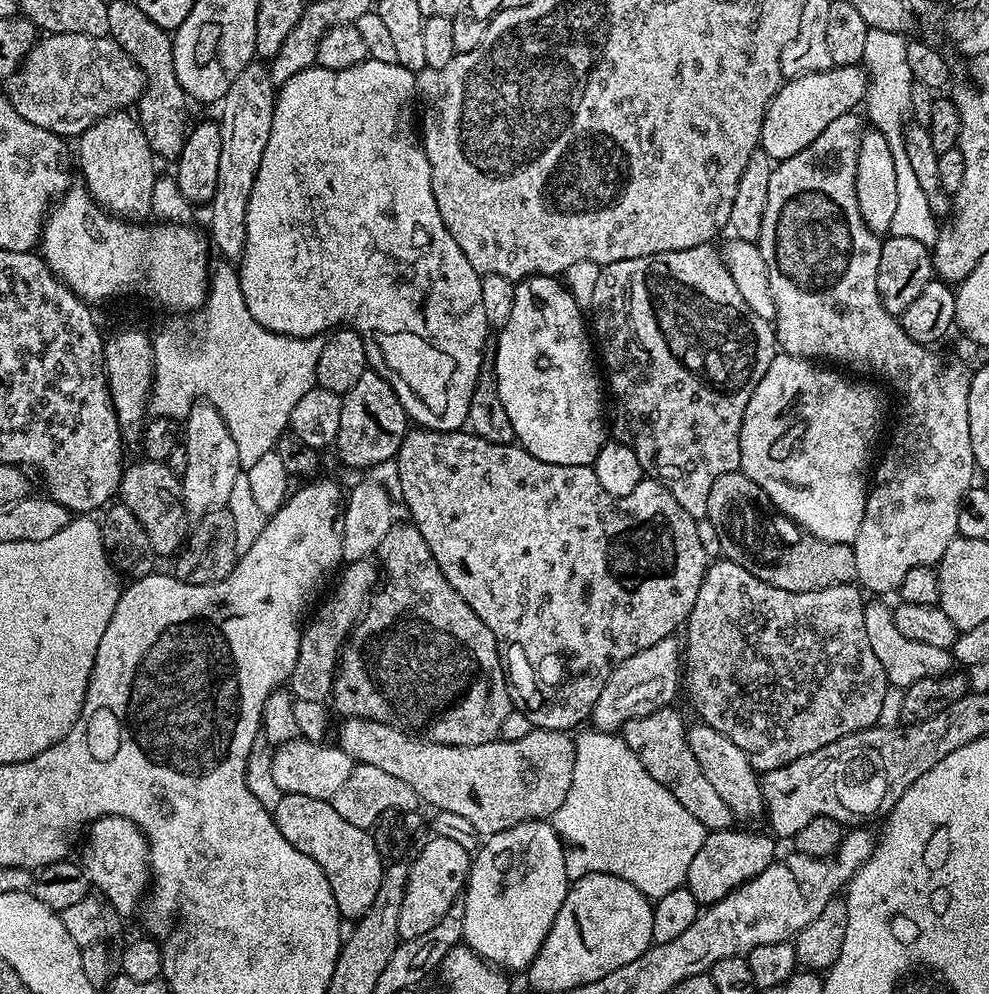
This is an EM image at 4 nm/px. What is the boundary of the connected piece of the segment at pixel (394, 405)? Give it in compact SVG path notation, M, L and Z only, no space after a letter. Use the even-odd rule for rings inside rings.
M366 370L350 391L343 393L342 422L338 422L334 451L348 468L376 468L387 460L388 463L395 461L396 452L409 430L408 412L390 382L376 372Z

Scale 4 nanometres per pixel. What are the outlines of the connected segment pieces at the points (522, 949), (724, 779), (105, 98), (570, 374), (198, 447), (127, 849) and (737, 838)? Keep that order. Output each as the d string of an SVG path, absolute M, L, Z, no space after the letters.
M527 820L487 837L472 856L472 868L468 871L468 883L462 896L466 906L463 943L497 969L528 969L546 934L550 934L569 887L564 844L548 820Z
M696 722L696 725L688 728L688 741L690 750L694 750L694 756L698 758L698 764L702 766L702 772L706 774L706 778L710 778L710 782L714 782L714 790L718 790L722 802L730 806L733 817L737 821L763 821L766 809L762 780L746 753L738 750L738 746L734 746L734 742L726 738L726 734L718 734L718 730L714 730L703 722Z
M44 34L26 54L24 63L6 81L10 106L56 136L78 138L103 116L128 110L144 93L144 75L139 66L112 37L90 34Z
M527 276L519 281L514 290L514 306L510 310L510 318L506 318L506 326L499 329L497 336L500 337L496 340L496 356L494 355L496 385L502 406L506 406L510 426L514 426L515 443L547 464L595 465L598 450L602 450L606 442L606 388L594 355L594 340L585 313L578 302L574 302L567 283L555 276Z
M207 402L197 403L189 414L182 428L182 443L186 446L186 474L182 477L184 489L184 506L193 517L199 518L215 508L227 505L230 489L242 475L238 446L234 446L234 438L230 438L230 430L226 430L226 422L222 422L222 414L214 410Z
M121 816L98 818L88 825L79 852L80 869L86 874L89 885L110 905L111 911L113 908L114 911L128 916L135 908L137 911L141 907L150 887L150 865L148 839L138 825L130 822L130 818Z
M733 826L726 830L708 832L698 854L694 854L694 859L690 862L686 886L701 906L718 903L726 898L726 894L741 888L747 880L753 880L755 876L762 874L762 870L777 863L777 841L771 835L768 837L760 832L739 832L738 828Z

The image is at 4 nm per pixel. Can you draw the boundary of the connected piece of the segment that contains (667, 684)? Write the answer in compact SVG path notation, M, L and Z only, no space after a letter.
M675 635L662 638L662 642L654 642L654 646L646 646L646 650L638 650L638 654L626 658L626 662L616 667L606 686L602 686L598 702L594 702L591 727L601 732L616 732L623 729L626 722L654 714L654 710L667 708L675 701L672 699L676 691L682 688L682 644L676 639Z

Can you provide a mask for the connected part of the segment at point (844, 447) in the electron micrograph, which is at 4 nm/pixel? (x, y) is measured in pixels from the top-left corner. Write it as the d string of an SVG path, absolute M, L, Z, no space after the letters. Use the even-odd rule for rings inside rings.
M781 351L770 362L766 374L762 374L762 382L758 382L754 394L750 394L750 406L746 406L746 414L742 418L739 471L745 472L768 495L768 501L775 506L776 511L790 517L801 528L805 528L807 532L826 542L851 544L858 534L858 526L862 526L862 514L866 510L866 502L868 501L870 465L873 463L872 447L876 444L876 435L879 434L880 423L884 420L884 404L880 401L879 390L872 384L863 384L860 380L863 379L849 378L843 371L837 370L835 367L821 366L819 363L806 360L802 356L792 356L788 352Z

